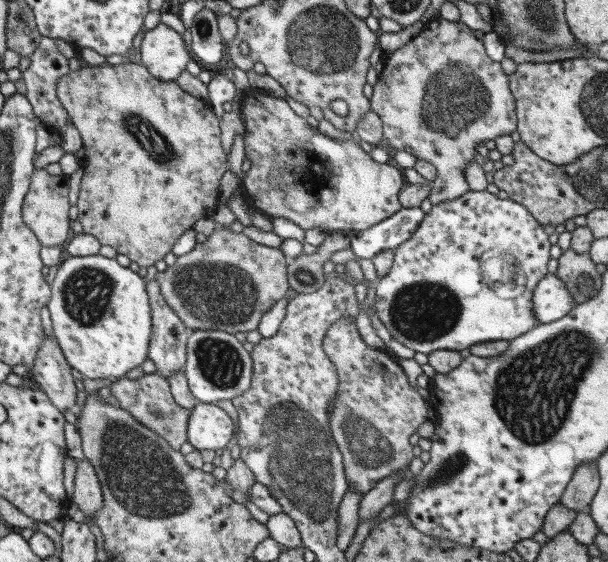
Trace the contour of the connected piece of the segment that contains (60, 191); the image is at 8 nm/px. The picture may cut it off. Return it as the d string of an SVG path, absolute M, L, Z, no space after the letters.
M44 168L35 170L31 177L30 190L27 192L22 218L26 226L35 234L42 247L57 247L67 240L72 221L69 220L69 178L62 175L50 175Z

